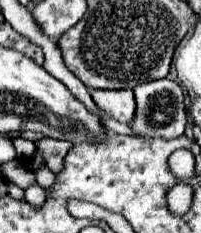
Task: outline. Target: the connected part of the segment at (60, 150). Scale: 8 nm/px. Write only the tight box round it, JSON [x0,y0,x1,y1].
[35,138,73,172]

